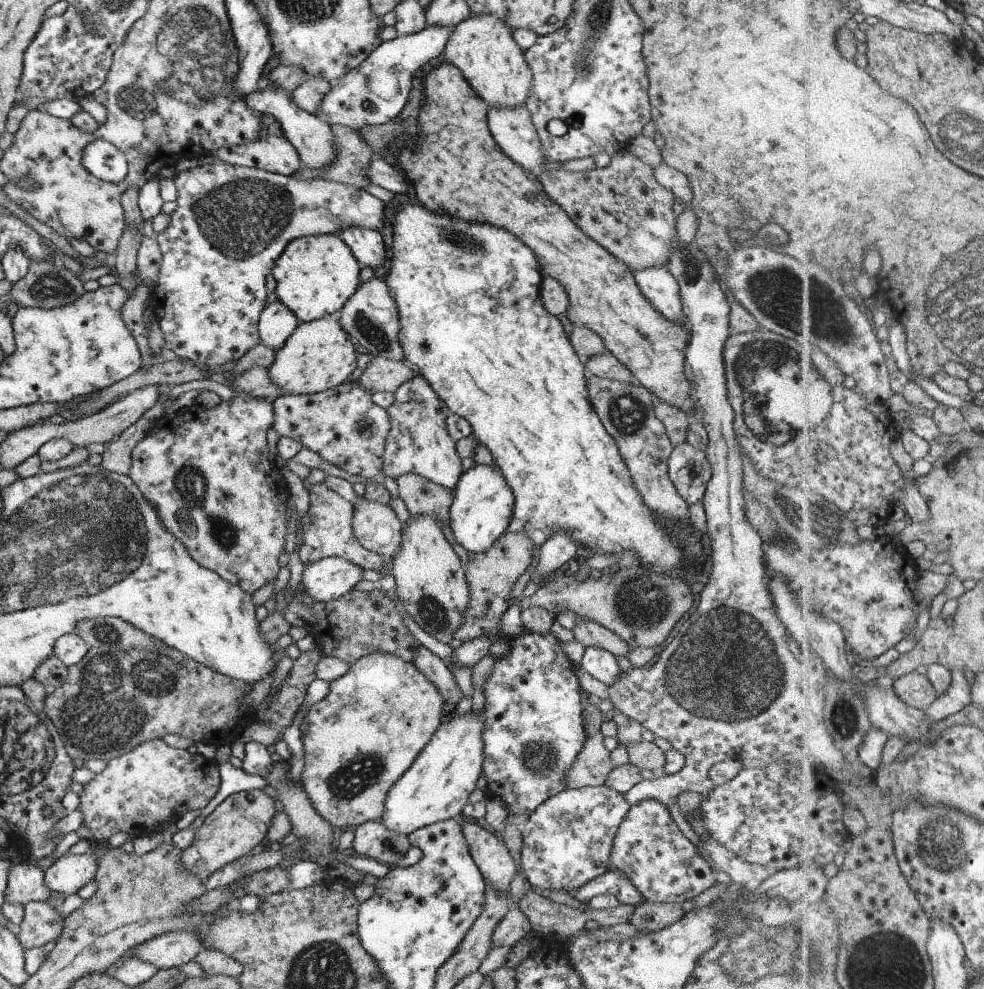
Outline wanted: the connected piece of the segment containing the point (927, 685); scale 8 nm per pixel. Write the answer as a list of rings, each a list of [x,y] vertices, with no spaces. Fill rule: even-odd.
[[[916,671],[901,676],[894,682],[893,688],[901,700],[921,710],[929,709],[938,698],[937,690],[928,676]]]

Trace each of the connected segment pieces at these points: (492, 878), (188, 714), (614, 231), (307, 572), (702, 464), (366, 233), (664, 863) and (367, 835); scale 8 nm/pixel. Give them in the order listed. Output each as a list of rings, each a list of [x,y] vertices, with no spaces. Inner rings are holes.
[[[459,818],[463,838],[469,854],[477,866],[485,884],[497,894],[509,894],[509,884],[516,874],[516,866],[501,839],[480,828],[475,821]]]
[[[89,647],[77,664],[67,667],[65,682],[50,694],[46,694],[38,710],[50,728],[59,736],[67,756],[71,759],[109,761],[131,752],[141,742],[160,739],[166,734],[176,734],[189,738],[194,743],[203,742],[217,748],[238,740],[243,728],[256,720],[280,730],[289,726],[303,703],[307,686],[316,679],[314,667],[321,657],[317,649],[301,652],[275,692],[272,704],[267,703],[268,700],[265,698],[259,702],[257,708],[251,708],[251,706],[241,707],[241,700],[251,692],[252,686],[241,680],[218,674],[215,670],[191,660],[185,654],[179,664],[167,656],[160,656],[147,650],[137,650],[137,648],[129,648],[125,652],[105,653],[100,649]]]
[[[613,154],[605,168],[595,168],[584,172],[566,172],[565,170],[547,170],[536,174],[545,195],[566,216],[596,244],[599,244],[609,255],[617,258],[630,270],[645,270],[651,267],[664,267],[673,254],[673,240],[676,239],[675,214],[672,205],[673,194],[660,186],[653,177],[653,168],[647,166],[631,154]]]
[[[326,557],[303,565],[300,588],[309,600],[336,600],[362,580],[362,569],[339,557]]]
[[[687,442],[675,444],[669,454],[667,467],[669,480],[681,500],[687,505],[700,502],[711,478],[705,452]]]
[[[347,226],[347,228],[339,228],[334,235],[349,248],[359,267],[367,266],[372,269],[381,266],[384,250],[377,230]]]
[[[641,800],[630,806],[618,825],[609,850],[605,870],[625,876],[644,901],[680,906],[684,901],[694,900],[716,882],[715,872],[681,834],[665,806],[655,800]]]
[[[380,820],[359,824],[351,831],[355,837],[350,853],[373,859],[388,868],[396,867],[396,863],[411,847],[406,836],[385,830]]]

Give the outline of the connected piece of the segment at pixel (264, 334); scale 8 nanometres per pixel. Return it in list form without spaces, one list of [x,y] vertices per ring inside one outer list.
[[[278,300],[266,304],[258,318],[258,336],[260,343],[277,352],[297,327],[295,316],[280,304]]]

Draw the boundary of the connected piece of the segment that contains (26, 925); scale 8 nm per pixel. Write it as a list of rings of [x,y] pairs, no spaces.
[[[31,901],[23,907],[21,924],[15,929],[24,951],[57,940],[65,930],[65,917],[57,908],[42,901]]]

